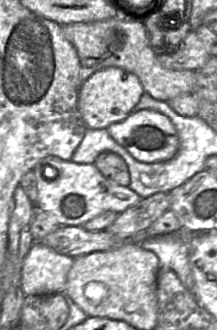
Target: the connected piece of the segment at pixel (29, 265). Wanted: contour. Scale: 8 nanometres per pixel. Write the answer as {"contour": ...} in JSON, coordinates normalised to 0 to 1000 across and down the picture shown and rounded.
{"contour":[[[157,730],[115,773],[97,818],[97,873],[115,894],[295,888],[309,830],[341,782]]]}

